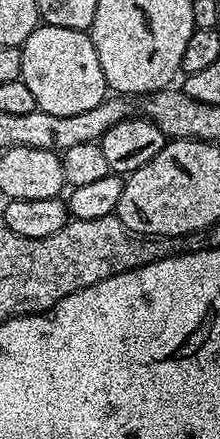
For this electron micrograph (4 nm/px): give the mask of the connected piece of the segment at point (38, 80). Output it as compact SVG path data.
M41 24L31 33L21 47L22 82L33 92L36 107L53 116L77 116L77 112L89 112L108 97L105 72L101 72L101 60L97 60L97 48L86 30L57 28Z

